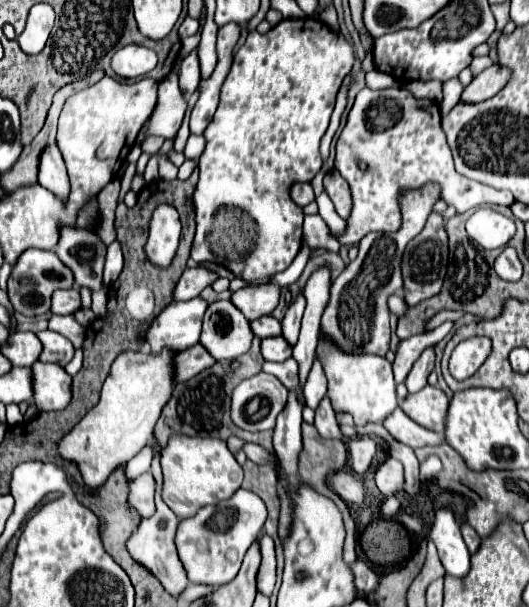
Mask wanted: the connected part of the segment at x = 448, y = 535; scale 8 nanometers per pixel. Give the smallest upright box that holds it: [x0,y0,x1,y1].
[429,509,471,577]

